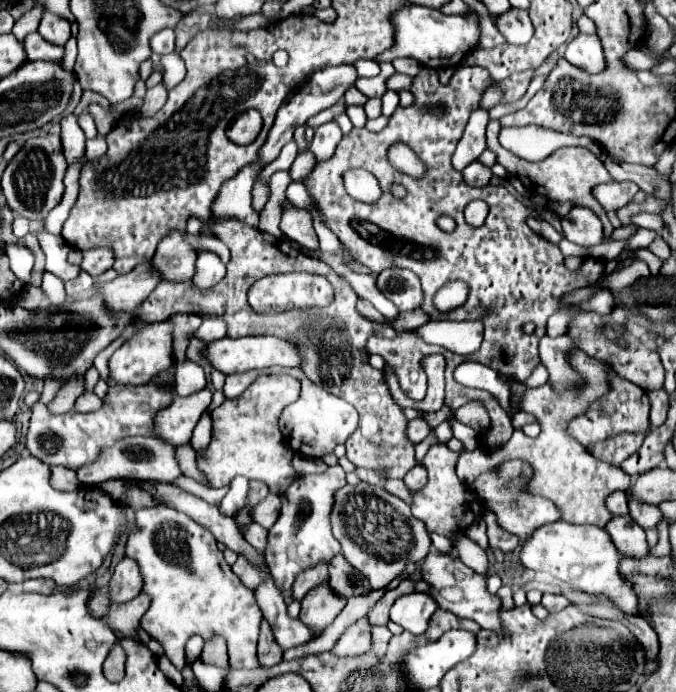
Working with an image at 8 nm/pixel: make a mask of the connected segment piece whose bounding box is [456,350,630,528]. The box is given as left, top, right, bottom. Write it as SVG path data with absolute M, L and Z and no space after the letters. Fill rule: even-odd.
M572 350L572 366L576 366L576 370L580 370L580 378L584 378L584 382L588 382L588 386L584 386L584 390L580 390L580 394L556 394L556 390L552 390L552 386L548 386L548 382L546 382L540 388L528 388L526 394L522 396L522 410L532 412L540 422L542 432L538 438L512 436L506 442L506 446L500 448L498 452L490 452L486 448L476 448L474 452L464 452L458 458L456 472L464 484L472 484L472 480L478 474L496 468L504 460L512 460L512 458L526 460L534 468L534 478L528 484L530 492L556 502L564 520L570 524L596 524L596 526L604 528L606 522L612 518L612 514L604 506L604 500L614 490L626 490L626 486L630 486L630 476L626 472L622 472L622 468L618 468L618 466L596 460L582 444L578 444L572 436L566 434L566 424L574 416L582 414L590 406L590 402L594 402L594 398L600 398L602 394L608 392L606 386L602 384L606 372L604 372L604 366L600 360L592 360L582 350Z

